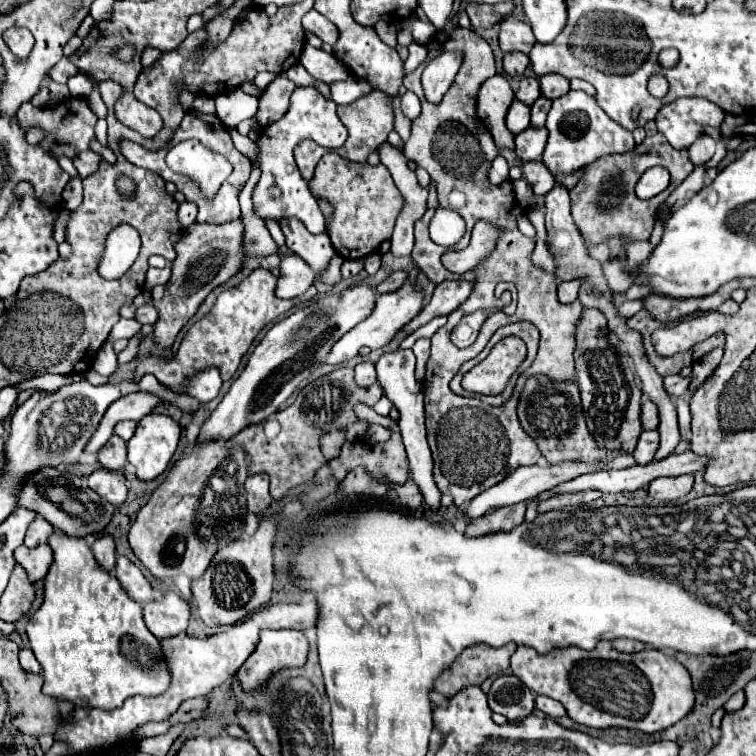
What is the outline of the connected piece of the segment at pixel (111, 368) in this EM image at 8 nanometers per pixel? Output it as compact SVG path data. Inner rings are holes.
M104 343L96 355L96 361L92 363L92 369L100 375L112 375L116 371L116 353L112 349L112 343Z

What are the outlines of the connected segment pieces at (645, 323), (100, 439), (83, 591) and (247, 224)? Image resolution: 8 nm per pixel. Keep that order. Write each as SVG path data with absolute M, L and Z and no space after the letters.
M638 311L634 317L626 319L626 325L632 327L632 329L636 329L638 333L642 333L642 341L644 341L644 345L650 343L650 335L652 335L652 331L656 331L656 329L660 327L660 323L654 321L646 311Z
M146 391L130 393L128 397L122 397L120 401L114 401L108 407L108 413L104 413L96 433L90 437L88 445L84 447L84 453L98 453L106 445L106 441L112 437L114 425L118 421L124 421L124 419L140 421L142 417L146 417L158 405L158 401L162 401L162 399L152 395L152 393L146 393Z
M50 537L48 539L52 551L54 551L54 563L46 575L46 587L44 587L44 603L42 607L32 615L32 619L28 621L26 625L26 635L28 635L28 641L30 641L30 647L36 655L36 659L40 661L42 665L42 677L44 677L44 687L42 687L42 693L48 695L48 697L56 697L56 699L62 699L62 701L70 701L74 705L80 705L80 707L98 707L98 709L104 709L104 711L110 711L110 709L116 709L124 703L124 699L132 697L132 695L160 695L164 693L170 685L171 674L168 669L168 663L166 663L166 657L160 649L160 641L148 631L148 627L144 625L144 619L142 619L142 605L132 601L124 589L120 587L120 581L106 573L94 559L90 547L86 545L84 539L70 539L70 537Z
M252 169L252 175L246 183L246 187L240 193L240 207L242 207L242 221L244 221L244 257L260 257L260 255L270 255L276 253L275 241L272 241L270 233L262 218L254 213L251 200L252 187L256 185L254 181L258 179L258 171Z

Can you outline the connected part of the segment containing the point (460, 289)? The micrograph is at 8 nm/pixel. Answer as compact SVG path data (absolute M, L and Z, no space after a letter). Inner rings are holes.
M442 281L440 285L436 285L430 303L410 323L406 323L406 327L402 327L402 333L410 335L418 327L426 325L430 319L452 313L460 303L468 299L470 291L472 287L468 281Z

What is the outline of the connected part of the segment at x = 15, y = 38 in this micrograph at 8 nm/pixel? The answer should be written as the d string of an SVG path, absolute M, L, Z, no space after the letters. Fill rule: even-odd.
M12 27L4 33L4 41L8 43L10 51L18 57L18 59L26 59L28 53L32 51L32 37L28 29L20 29L20 27Z

